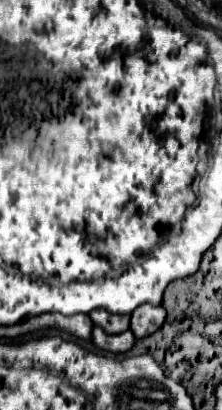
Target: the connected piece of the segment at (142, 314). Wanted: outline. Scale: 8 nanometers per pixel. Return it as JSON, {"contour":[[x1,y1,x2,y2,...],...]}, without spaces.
{"contour":[[144,303,132,311,130,329,140,339,140,337,146,337,148,333,154,333,156,329,160,329,164,319,166,319,166,311,162,309,162,305]]}

